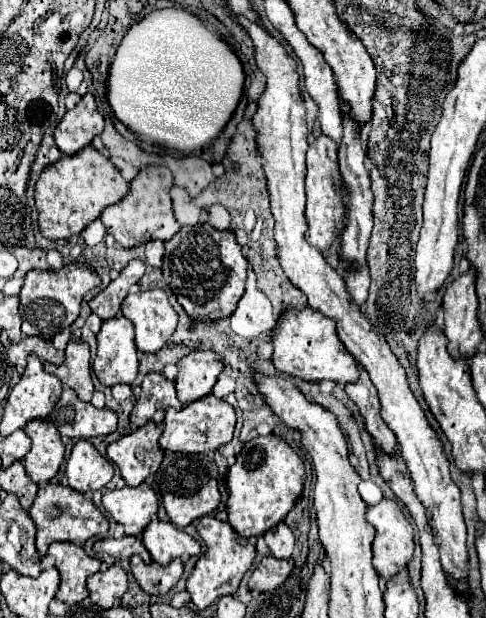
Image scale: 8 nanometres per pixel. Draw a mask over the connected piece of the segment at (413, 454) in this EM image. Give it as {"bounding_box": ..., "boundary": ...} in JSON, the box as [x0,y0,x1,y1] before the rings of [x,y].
{"bounding_box":[238,17,468,591],"boundary":[[[238,17],[238,23],[248,31],[248,35],[254,41],[256,53],[256,67],[266,75],[266,91],[258,99],[258,111],[252,119],[256,129],[256,145],[258,153],[262,157],[262,167],[268,181],[268,195],[270,195],[270,209],[276,219],[274,237],[278,243],[278,259],[288,275],[288,279],[302,289],[302,293],[308,297],[308,305],[336,321],[338,335],[346,349],[354,355],[354,359],[370,373],[372,383],[378,389],[380,397],[380,415],[386,421],[386,425],[396,433],[400,455],[404,457],[408,471],[414,481],[414,493],[428,509],[428,519],[434,529],[436,543],[440,547],[442,555],[442,567],[446,575],[450,575],[450,581],[454,583],[454,589],[468,591],[468,587],[462,583],[466,581],[466,523],[462,515],[460,505],[460,489],[450,477],[450,463],[444,455],[442,441],[438,439],[436,431],[430,427],[424,409],[416,401],[412,389],[408,387],[406,373],[402,365],[398,363],[396,355],[390,351],[386,339],[382,333],[378,333],[370,321],[364,317],[364,313],[354,305],[350,299],[350,293],[346,291],[346,285],[342,283],[342,275],[330,267],[324,259],[324,255],[314,249],[306,241],[308,221],[304,215],[306,209],[306,189],[304,189],[304,177],[306,177],[306,151],[308,151],[308,131],[306,131],[306,107],[304,99],[300,95],[300,75],[296,59],[290,57],[290,53],[284,49],[284,45],[270,35],[266,27],[262,27],[260,21],[248,21],[246,17]]]}

